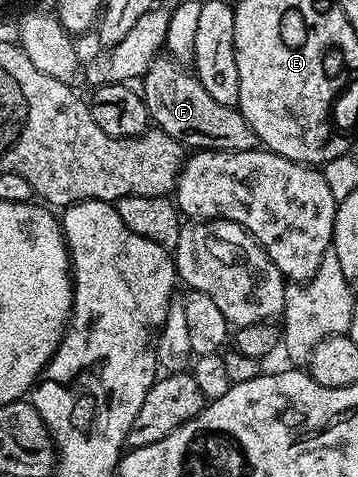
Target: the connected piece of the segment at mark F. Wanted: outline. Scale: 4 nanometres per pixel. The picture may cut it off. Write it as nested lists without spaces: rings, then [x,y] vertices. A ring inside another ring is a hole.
[[[167,54],[156,57],[142,77],[142,95],[151,123],[188,150],[210,152],[241,152],[257,147],[258,141],[250,122],[239,107],[222,106],[206,94],[206,86],[183,63]]]

